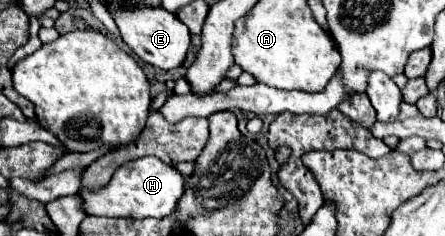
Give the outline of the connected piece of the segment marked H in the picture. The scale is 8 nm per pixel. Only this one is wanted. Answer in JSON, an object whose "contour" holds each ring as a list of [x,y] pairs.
{"contour":[[[143,157],[143,159],[123,163],[105,187],[97,191],[83,187],[77,191],[77,195],[83,199],[81,207],[87,215],[163,219],[165,215],[173,213],[177,199],[183,193],[183,185],[185,185],[185,177],[179,171],[175,171],[171,165],[165,165],[155,157]]]}

